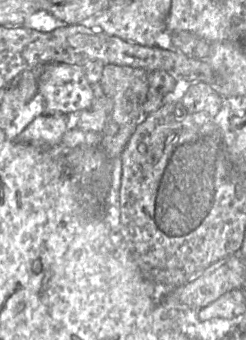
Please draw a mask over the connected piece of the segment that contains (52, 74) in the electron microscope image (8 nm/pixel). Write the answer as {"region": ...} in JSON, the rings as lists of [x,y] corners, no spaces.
{"region":[[[63,63],[43,66],[38,94],[44,100],[44,114],[75,115],[88,109],[95,95],[83,67]]]}

